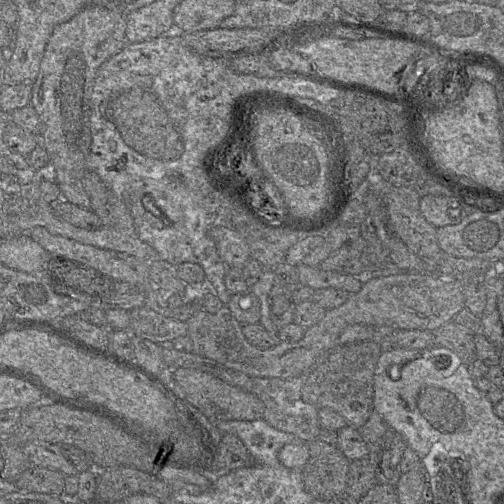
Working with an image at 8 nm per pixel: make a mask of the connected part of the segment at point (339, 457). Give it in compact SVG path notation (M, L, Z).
M318 439L309 442L308 447L309 459L302 469L302 480L305 490L314 499L327 502L338 495L345 495L350 460L346 458L337 446Z

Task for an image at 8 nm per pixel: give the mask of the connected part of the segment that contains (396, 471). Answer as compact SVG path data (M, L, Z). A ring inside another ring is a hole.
M375 410L359 431L369 449L367 457L374 468L377 484L396 487L402 474L400 461L408 447L405 440L389 428Z

